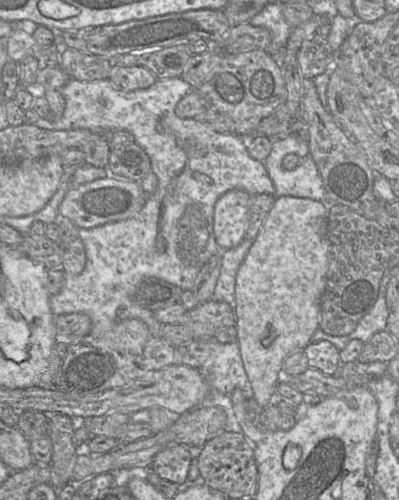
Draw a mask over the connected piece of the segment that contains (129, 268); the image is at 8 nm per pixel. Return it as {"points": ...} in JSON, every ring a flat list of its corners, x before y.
{"points":[[180,77,175,78,164,78,157,79,153,85,145,89,138,89,133,91,125,91,115,86,109,79,93,80,93,81,80,81,77,79,71,79,63,87,58,89,65,99,64,112,60,118,54,118,51,114,50,118,38,119,37,125,40,128,51,129,51,130,76,130,76,129,87,129,95,134,108,134,116,131,128,131,134,137,134,141,147,153,151,162,151,171,158,178,158,189,153,195,146,195,145,203,142,209,132,218,107,223,101,226,93,228,80,228,79,238,82,240,85,253,86,253,86,264,83,271,77,275,66,274,65,283,62,289,55,295,50,297,50,308,54,316,65,315,70,313,85,313,91,319,90,332,93,336,101,336,104,333,110,331,118,321,123,319,139,319,144,322,149,331,157,337,161,337,161,324,154,316,154,311,142,308,135,304,130,298,131,289,143,278,159,278,175,286,178,286,183,291,192,290,195,284,195,280,202,269,202,267,208,262,208,260,215,254,221,254,222,249,217,244,214,229,213,229,213,217,214,209,217,200,227,191,238,189,247,192,251,196,260,194,274,194,275,188,272,180,270,179,264,162,253,159,247,150,245,140,233,133,219,133,211,128,207,127,203,123,191,119,191,118,180,118,176,115,176,106,180,100,192,89,192,86,184,81]]}

